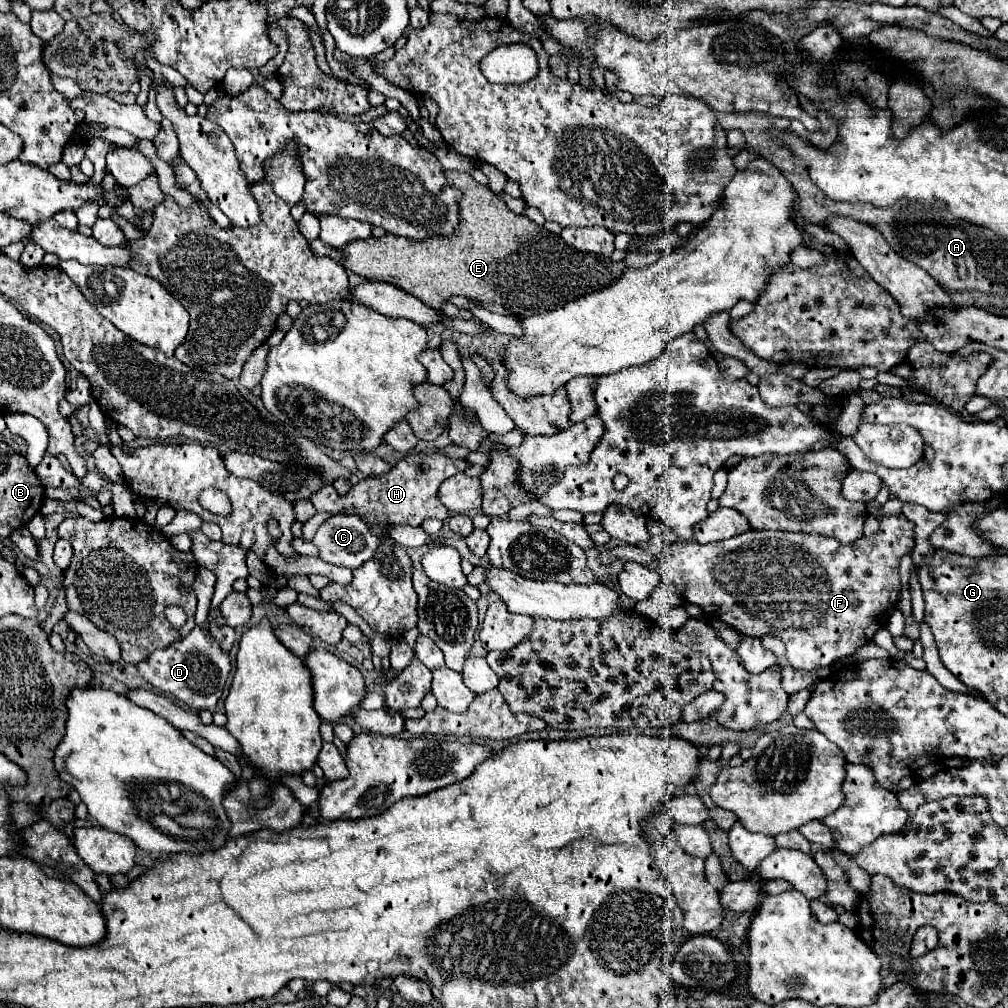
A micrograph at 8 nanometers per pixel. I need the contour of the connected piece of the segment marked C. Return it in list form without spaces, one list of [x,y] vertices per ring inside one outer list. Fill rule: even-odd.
[[[333,515],[331,519],[327,519],[315,533],[313,543],[319,547],[321,551],[321,559],[327,563],[335,563],[341,567],[349,567],[349,569],[357,569],[359,565],[363,565],[365,561],[369,561],[369,557],[375,553],[375,549],[379,547],[379,537],[371,535],[367,523],[357,517],[357,515]]]

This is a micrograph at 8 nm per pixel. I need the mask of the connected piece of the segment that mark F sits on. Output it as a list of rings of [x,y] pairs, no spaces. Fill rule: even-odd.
[[[891,515],[891,517],[883,517],[881,519],[881,527],[877,533],[873,535],[863,535],[861,539],[857,539],[851,545],[843,545],[833,537],[825,537],[825,535],[815,535],[815,533],[785,533],[785,531],[759,531],[759,529],[751,529],[751,533],[741,533],[723,541],[715,541],[715,543],[707,543],[701,545],[697,541],[673,541],[669,545],[665,545],[661,549],[661,553],[657,555],[657,559],[649,565],[649,569],[653,569],[659,579],[663,583],[671,583],[675,585],[675,591],[689,603],[701,607],[707,615],[715,615],[717,619],[721,619],[723,623],[727,623],[729,627],[737,629],[741,635],[745,637],[763,637],[763,635],[775,635],[779,637],[785,647],[787,647],[787,661],[801,671],[815,671],[821,667],[829,667],[831,663],[853,655],[859,647],[863,647],[865,643],[869,643],[875,633],[881,627],[887,627],[887,617],[889,613],[897,607],[897,599],[899,599],[899,591],[901,591],[901,583],[899,583],[899,561],[905,553],[911,553],[915,545],[915,537],[913,537],[913,523],[905,517],[905,515]]]

